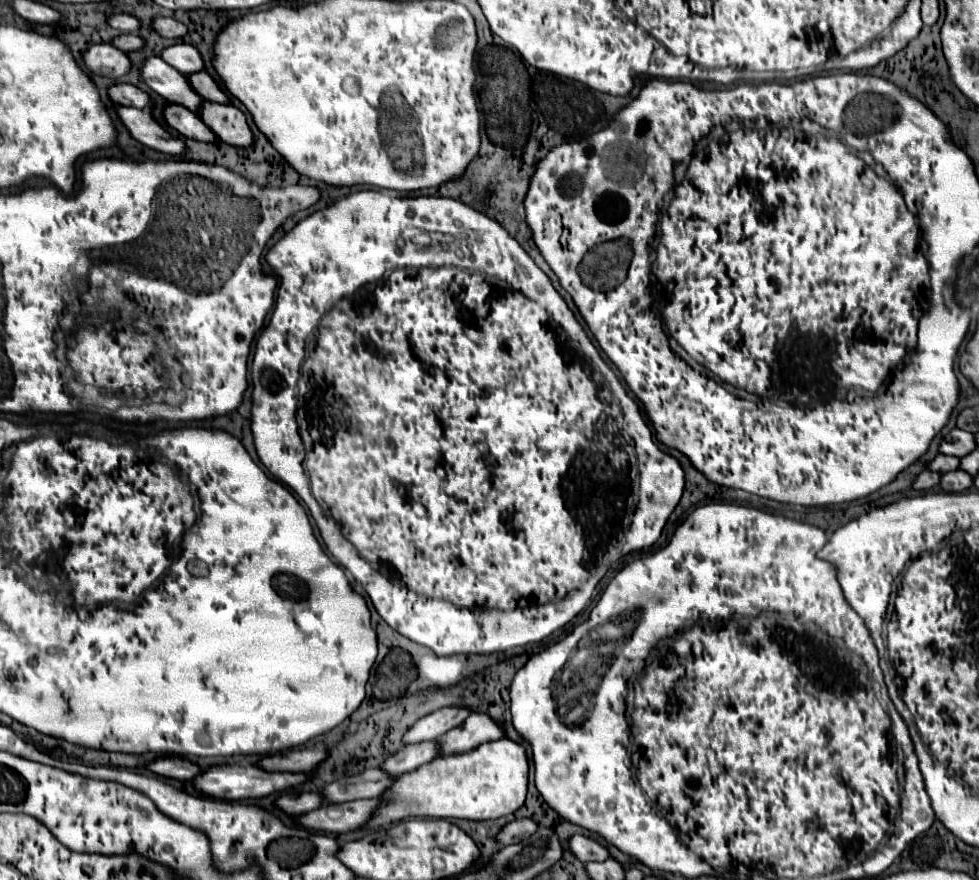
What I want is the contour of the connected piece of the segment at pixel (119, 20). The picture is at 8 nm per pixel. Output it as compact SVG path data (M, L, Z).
M113 14L109 18L109 26L115 28L115 30L121 30L121 32L131 32L131 34L137 34L139 28L141 28L141 20L131 16L131 14Z

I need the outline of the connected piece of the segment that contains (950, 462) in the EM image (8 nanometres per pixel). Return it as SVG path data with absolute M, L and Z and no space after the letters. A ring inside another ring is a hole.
M939 454L931 464L929 464L929 468L931 470L937 470L937 472L941 472L941 474L945 474L945 472L951 472L951 470L957 470L959 468L959 458L955 458L955 456L945 456L945 454Z

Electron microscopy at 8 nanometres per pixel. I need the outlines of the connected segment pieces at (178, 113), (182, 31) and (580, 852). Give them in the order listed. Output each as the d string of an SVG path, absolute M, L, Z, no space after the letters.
M169 104L169 108L165 110L165 120L171 128L175 128L185 138L213 142L213 144L221 142L219 136L215 136L215 132L211 132L211 128L207 124L203 124L203 120L197 116L197 112L191 112L181 104Z
M159 16L153 20L153 28L161 34L161 36L167 36L167 38L183 38L187 34L187 26L175 18L165 18L165 16Z
M575 834L571 840L569 840L569 850L581 860L581 862L591 862L591 860L597 860L597 862L603 862L609 858L609 848L603 846L601 842L589 838L589 836L583 836L583 834Z

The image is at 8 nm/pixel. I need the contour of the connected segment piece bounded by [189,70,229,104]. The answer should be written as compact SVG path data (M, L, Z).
M197 72L195 76L189 76L191 86L209 102L217 102L217 104L227 104L229 98L227 94L221 90L221 86L213 80L213 76L209 72Z

